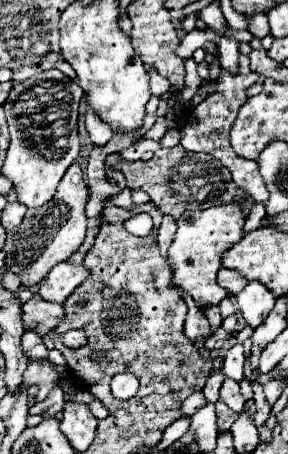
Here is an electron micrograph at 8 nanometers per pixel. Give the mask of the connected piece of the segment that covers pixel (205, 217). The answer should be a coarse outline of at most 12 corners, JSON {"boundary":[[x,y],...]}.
{"boundary":[[243,205],[185,211],[169,263],[175,287],[201,309],[217,283],[225,247],[243,237]]}

